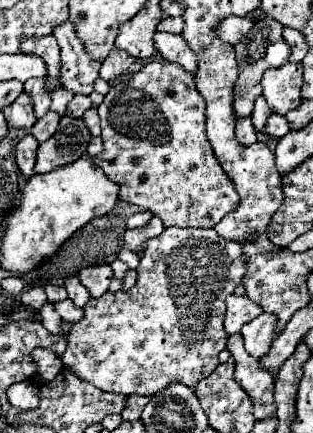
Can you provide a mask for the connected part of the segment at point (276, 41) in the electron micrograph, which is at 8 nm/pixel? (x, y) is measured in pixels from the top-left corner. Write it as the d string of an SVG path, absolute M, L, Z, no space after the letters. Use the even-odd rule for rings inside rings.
M273 19L255 21L249 35L239 45L235 45L235 53L237 53L237 63L239 63L239 79L237 79L235 91L233 91L233 95L235 95L233 109L235 109L235 117L243 119L243 117L251 115L253 101L261 95L259 81L261 81L261 75L265 73L265 69L285 65L289 59L289 45L283 39L283 25Z

